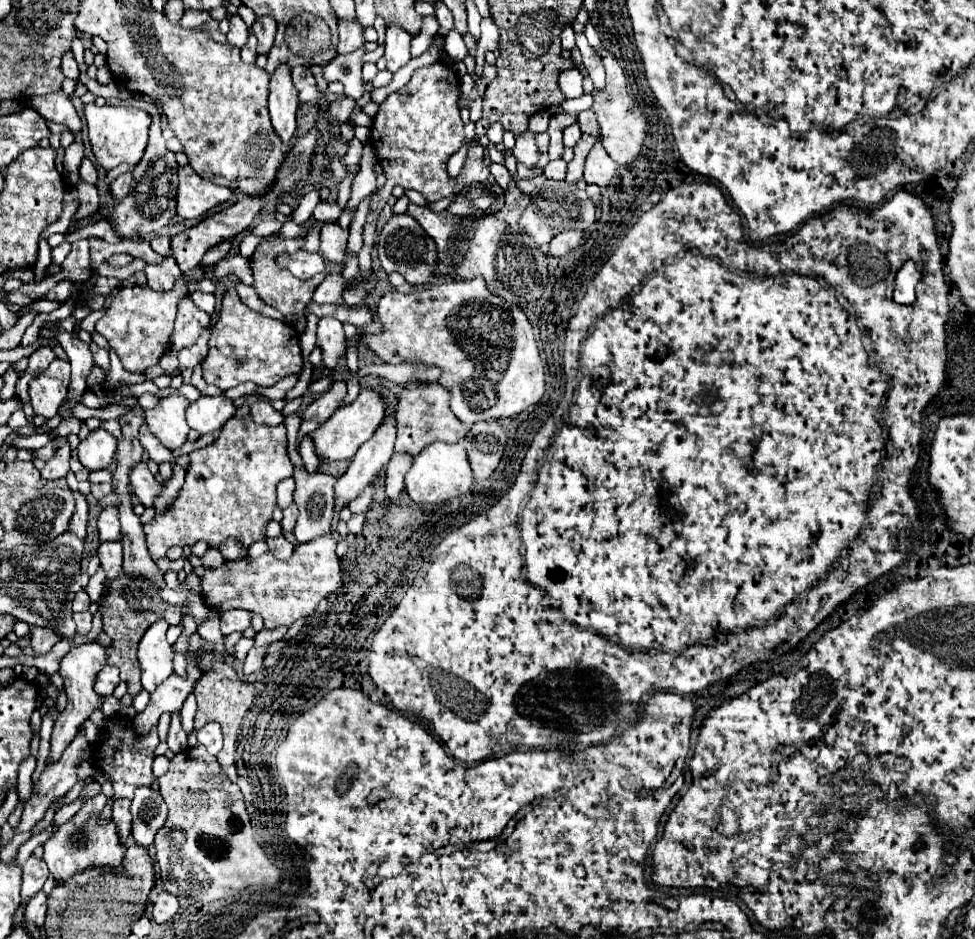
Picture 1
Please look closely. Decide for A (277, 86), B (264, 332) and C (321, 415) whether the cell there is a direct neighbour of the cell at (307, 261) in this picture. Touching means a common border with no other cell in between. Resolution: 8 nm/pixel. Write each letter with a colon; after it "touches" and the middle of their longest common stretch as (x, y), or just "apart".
A: apart
B: apart
C: apart

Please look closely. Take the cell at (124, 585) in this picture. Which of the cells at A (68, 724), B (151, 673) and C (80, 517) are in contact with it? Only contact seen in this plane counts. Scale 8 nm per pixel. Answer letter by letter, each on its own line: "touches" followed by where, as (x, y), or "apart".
A: touches (105, 656)
B: touches (137, 648)
C: apart

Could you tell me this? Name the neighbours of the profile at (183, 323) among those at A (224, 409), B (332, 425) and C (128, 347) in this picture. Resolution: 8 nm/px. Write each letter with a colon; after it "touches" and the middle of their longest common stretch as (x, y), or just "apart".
A: apart
B: apart
C: touches (174, 319)

